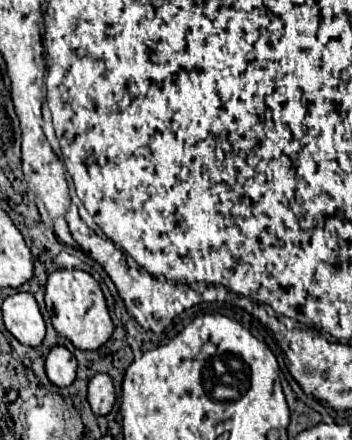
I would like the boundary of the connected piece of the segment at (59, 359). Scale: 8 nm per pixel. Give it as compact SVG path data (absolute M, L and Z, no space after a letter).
M57 345L49 351L45 369L47 369L47 377L53 385L69 387L77 377L77 359L63 345Z

